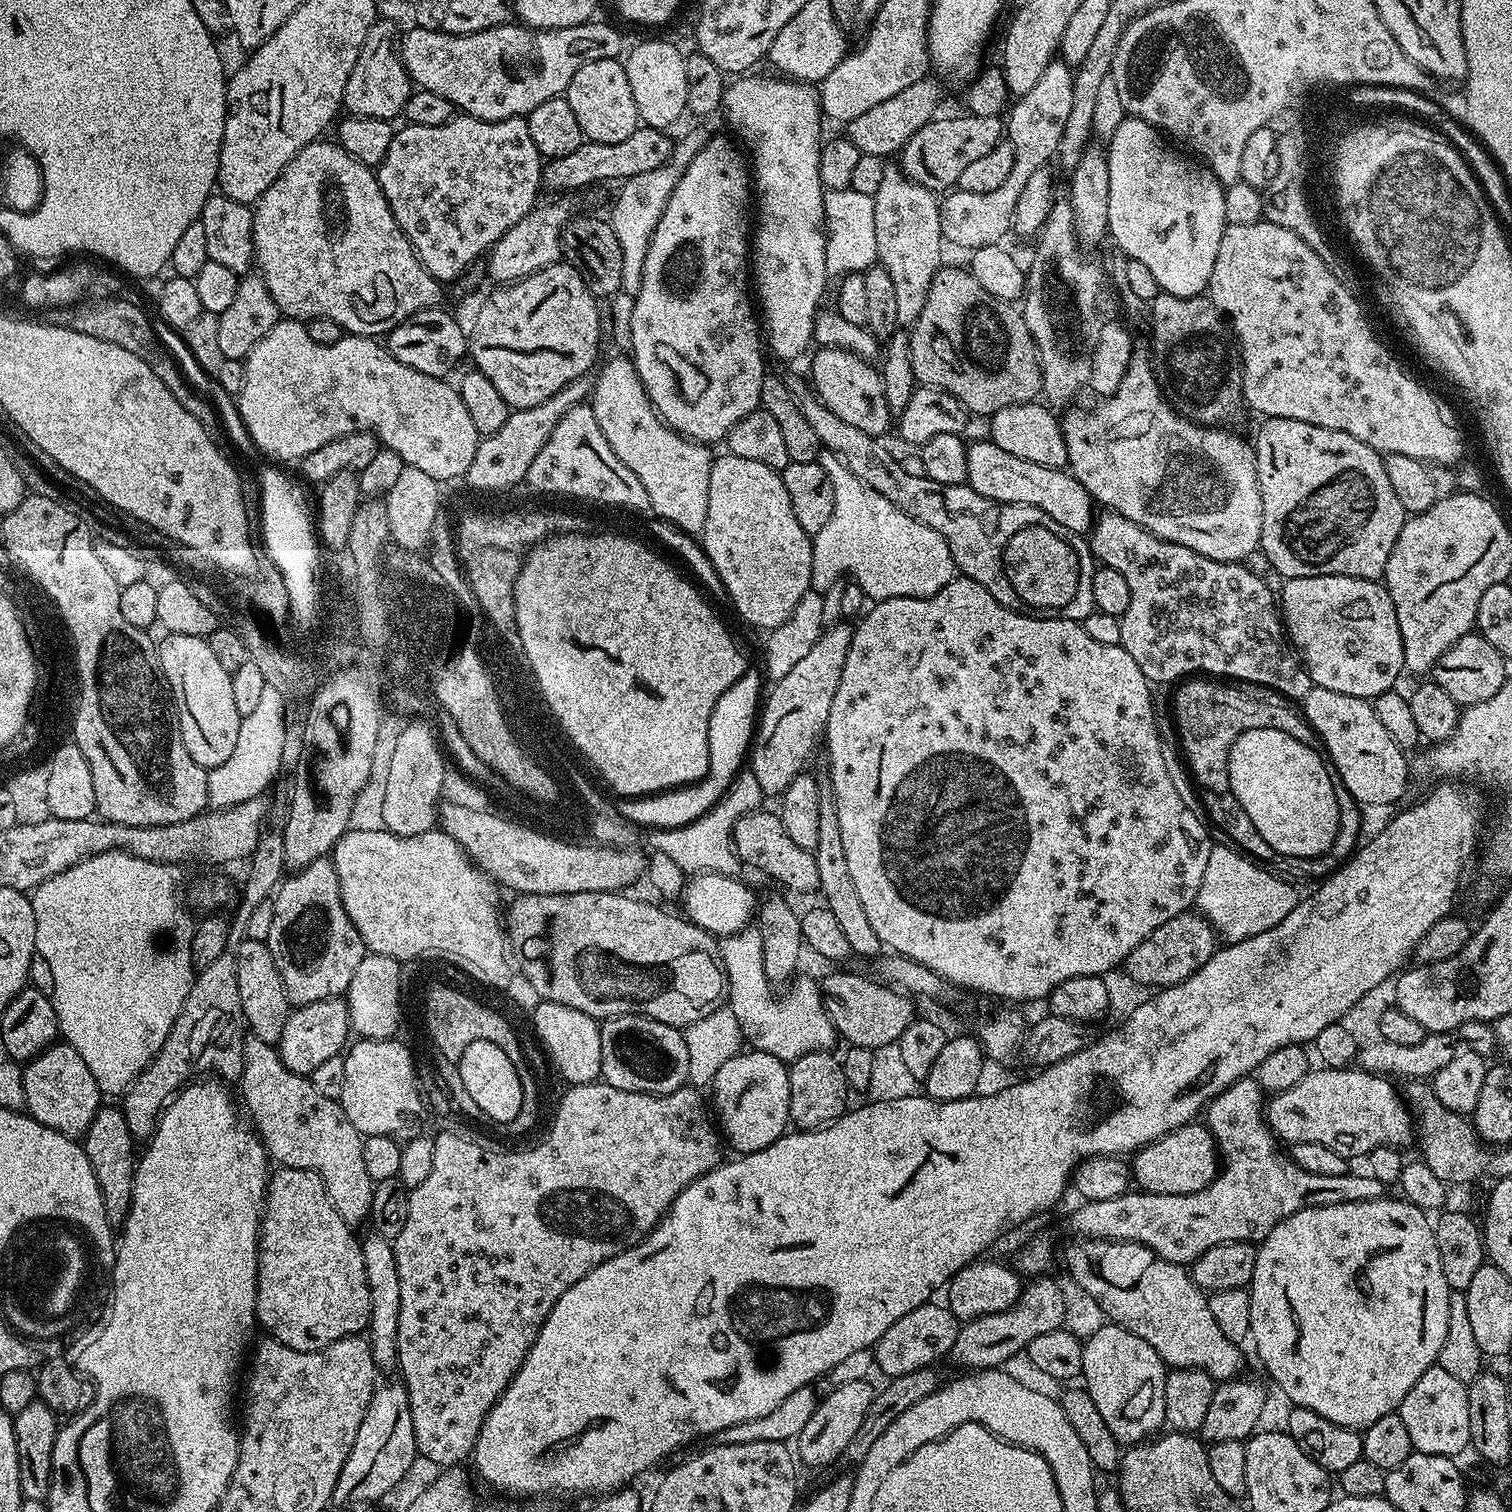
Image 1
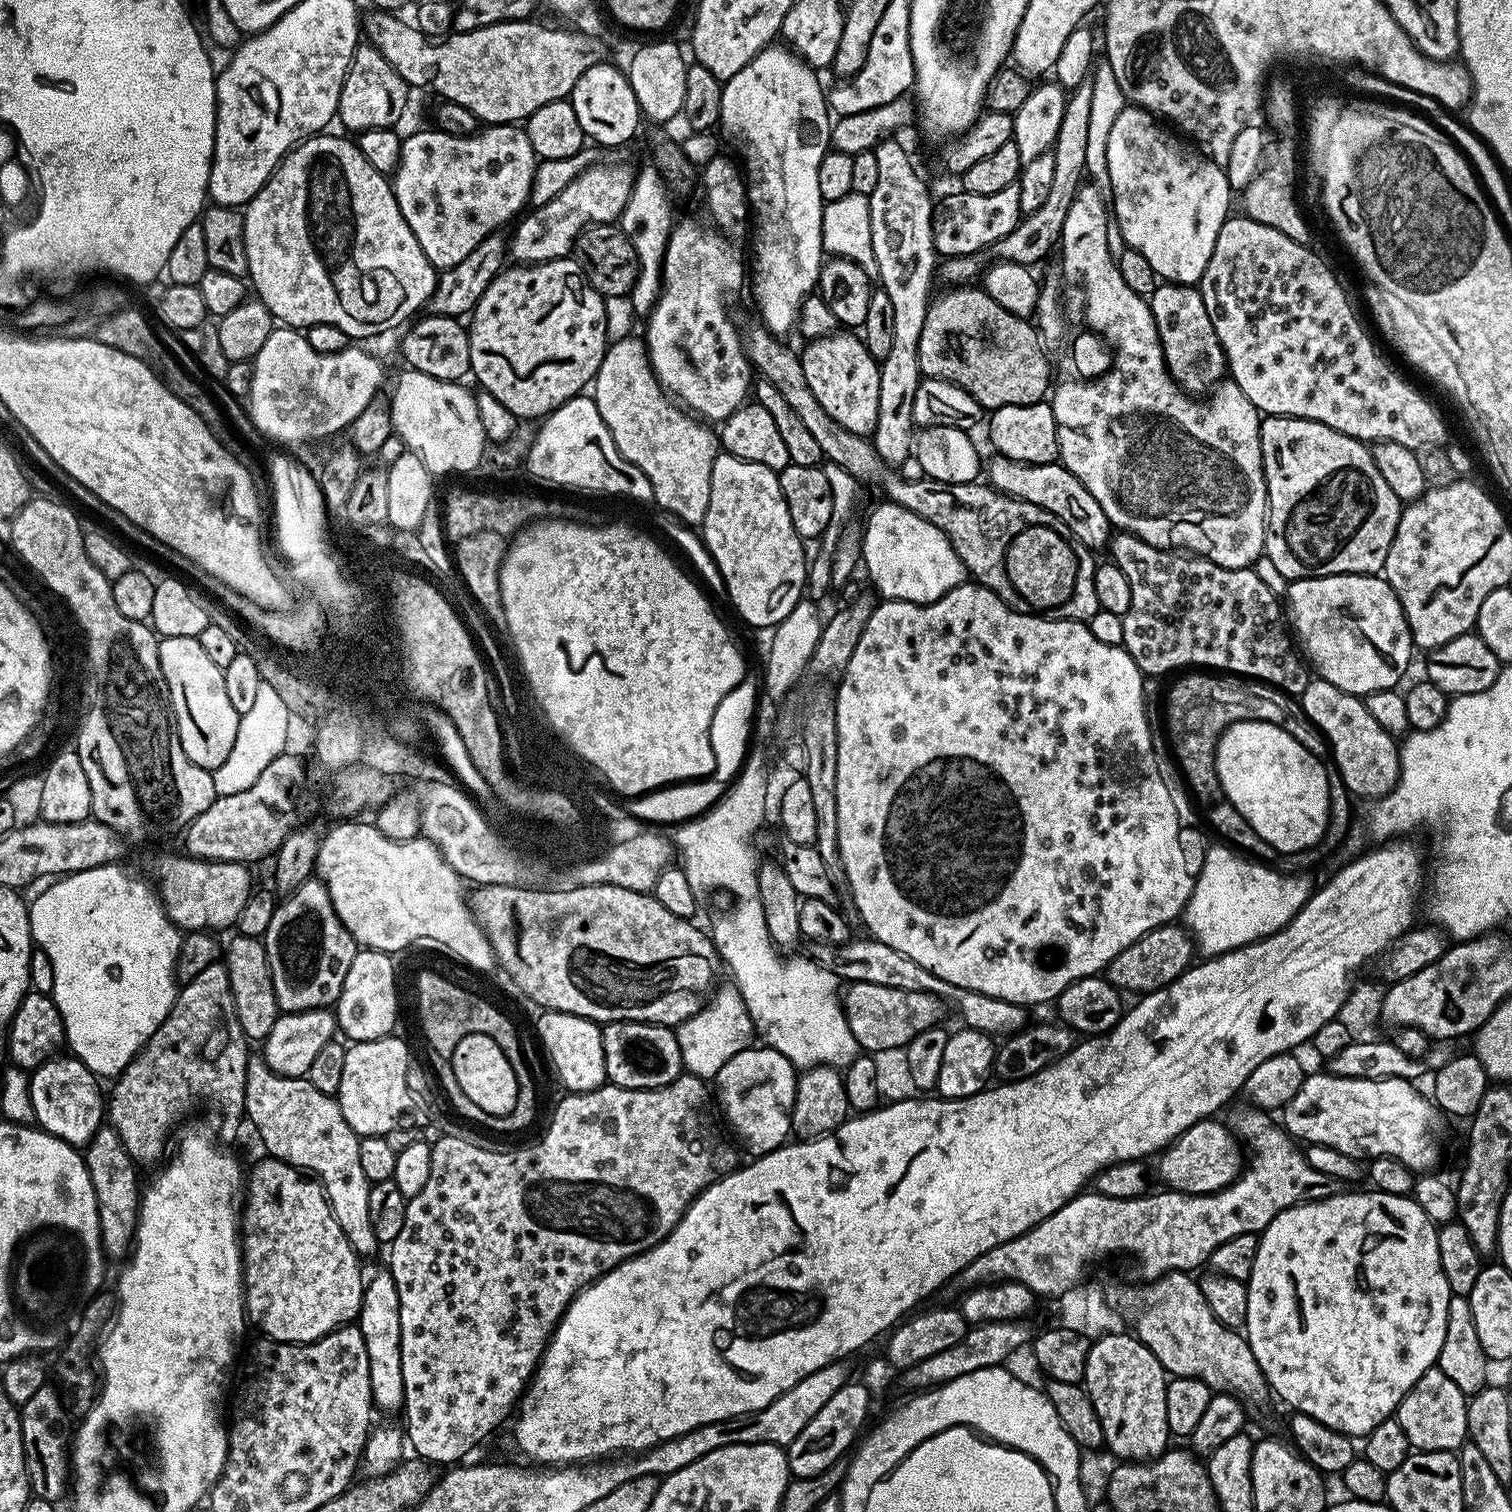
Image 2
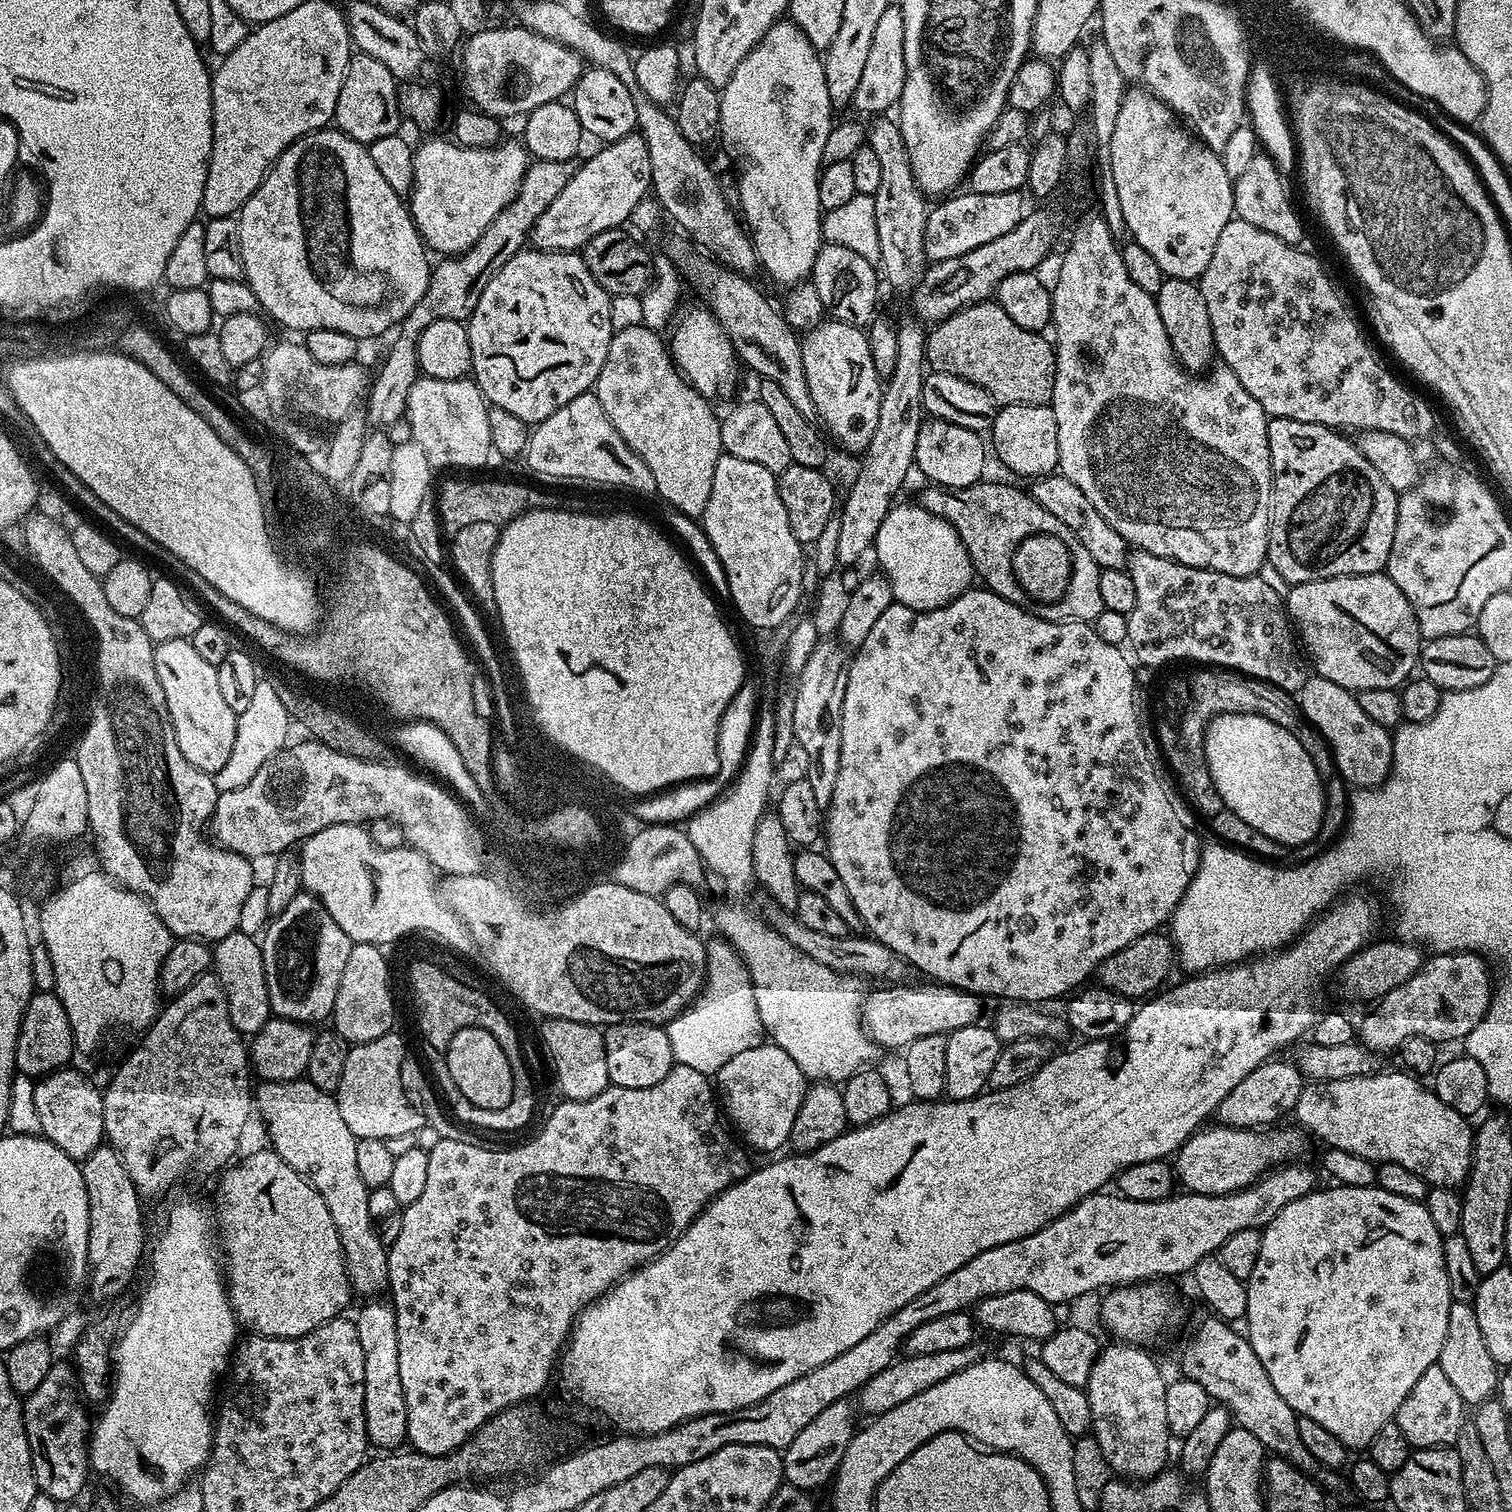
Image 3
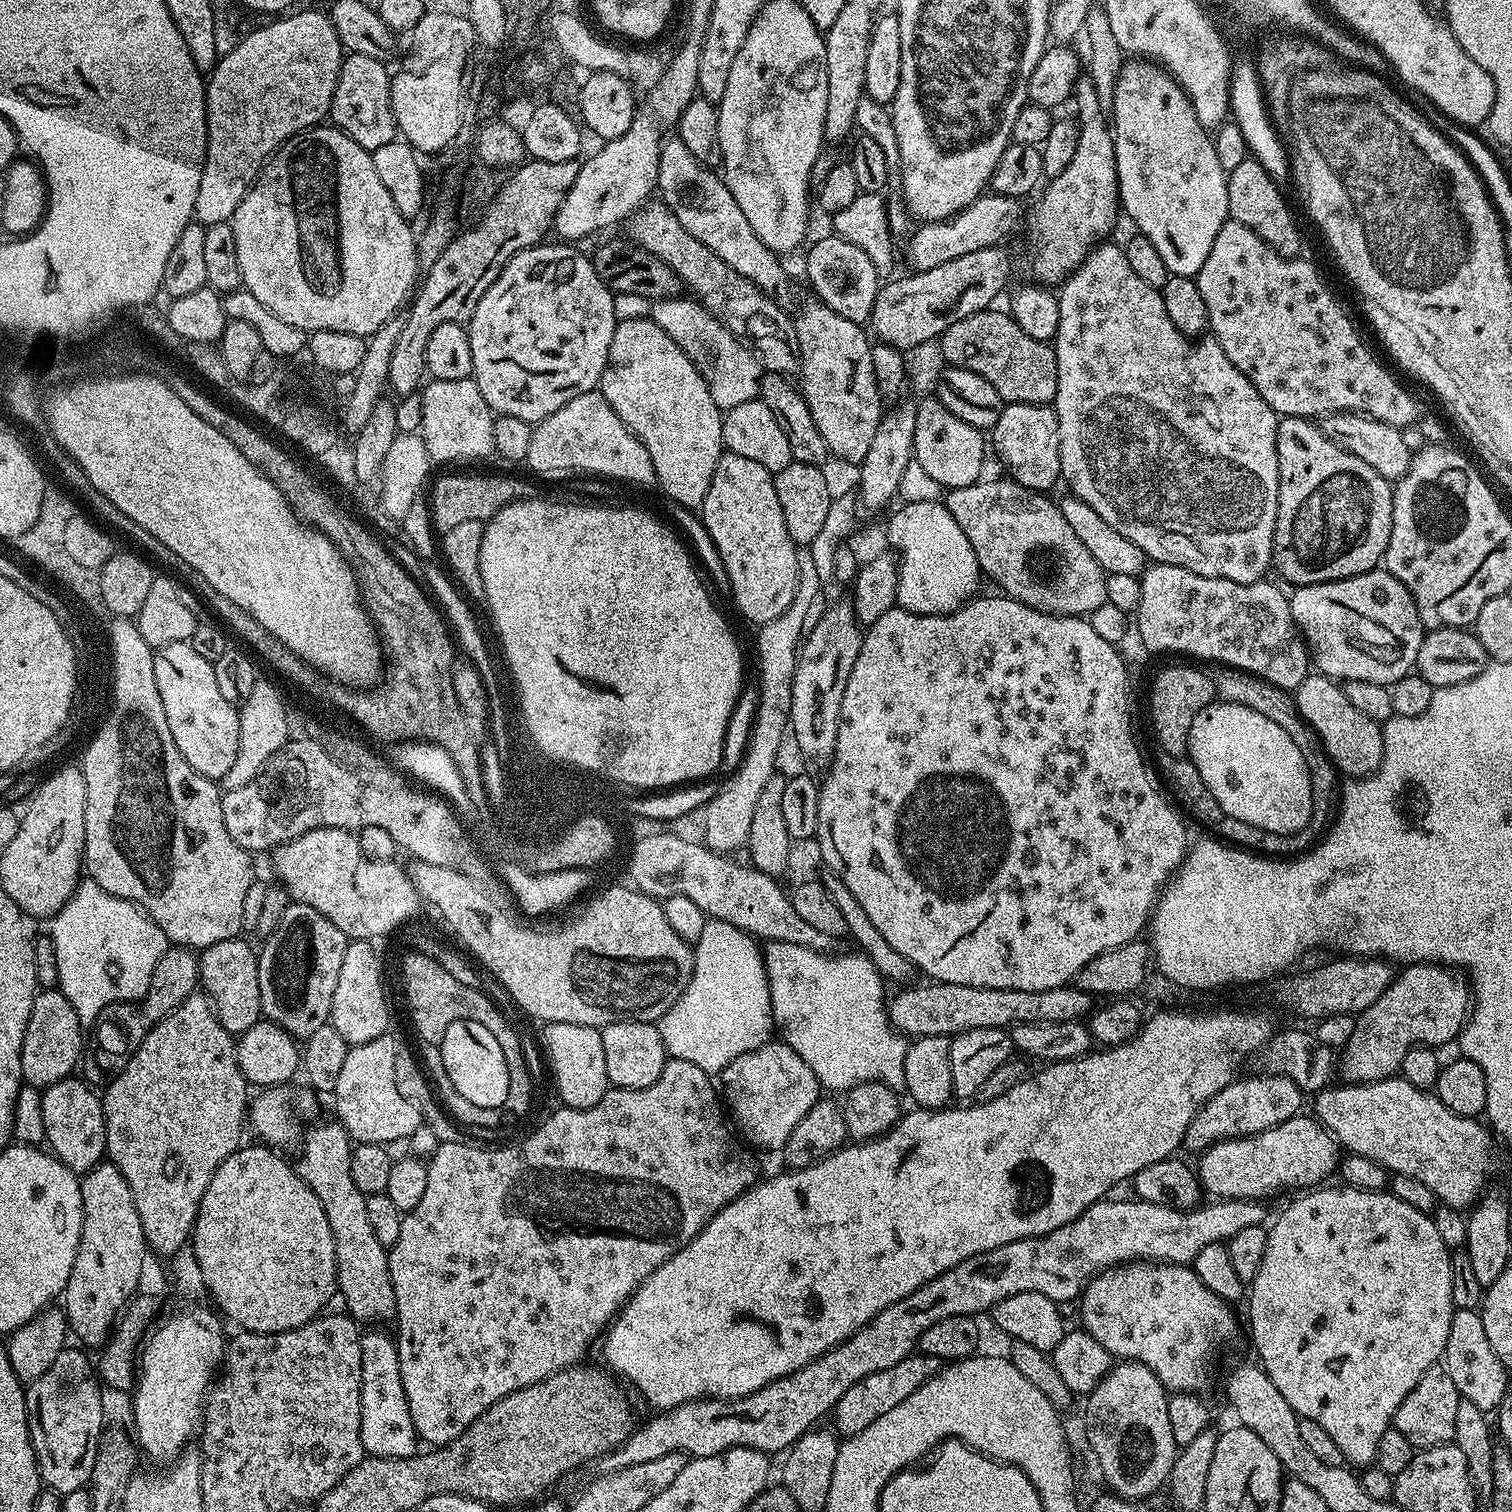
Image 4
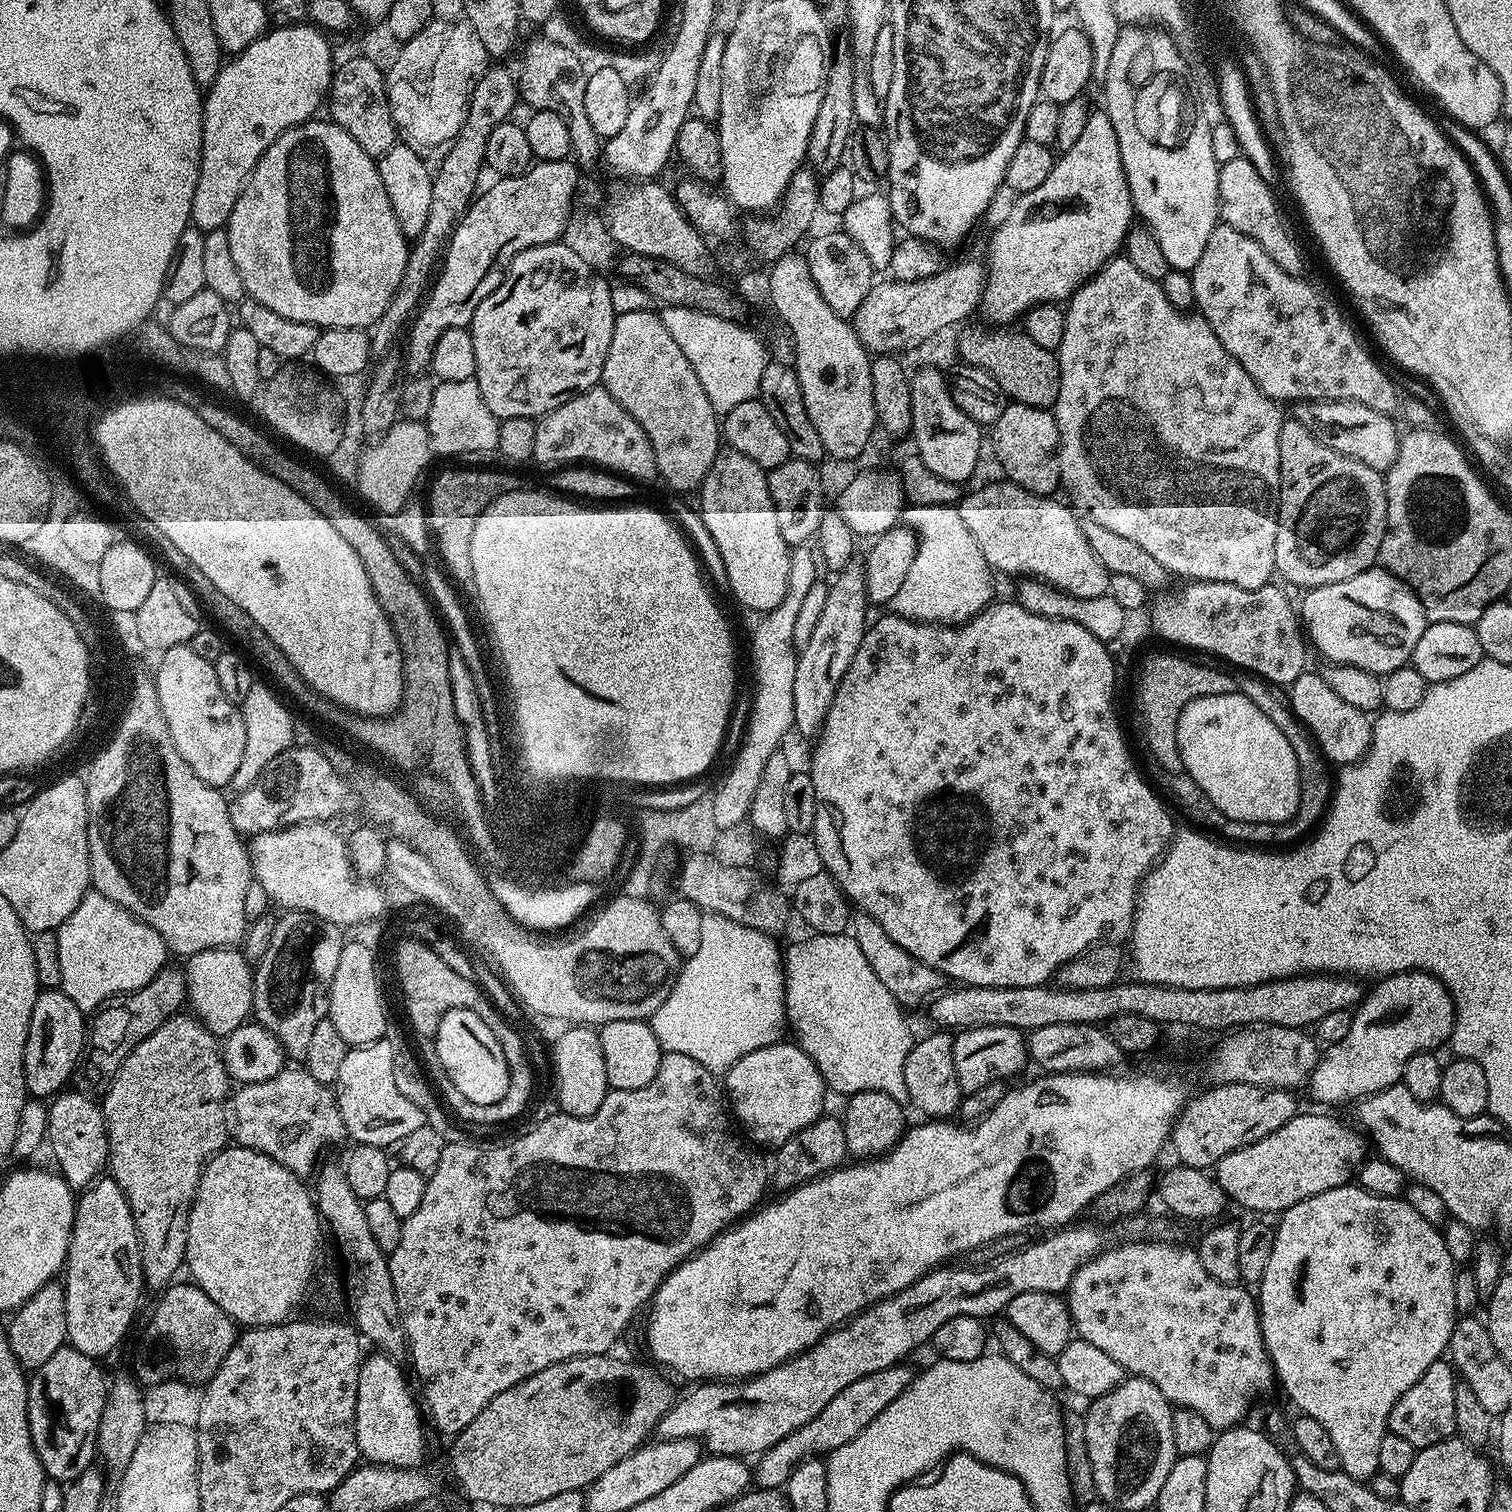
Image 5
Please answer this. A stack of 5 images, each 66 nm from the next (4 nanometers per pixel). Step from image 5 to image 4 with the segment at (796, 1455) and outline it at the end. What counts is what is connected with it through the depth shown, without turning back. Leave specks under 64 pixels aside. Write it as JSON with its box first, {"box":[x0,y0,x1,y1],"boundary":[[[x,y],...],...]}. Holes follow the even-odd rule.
{"box":[834,1354,942,1438],"boundary":[[[913,1354],[902,1358],[902,1362],[890,1366],[887,1370],[866,1374],[866,1378],[862,1378],[862,1382],[854,1382],[854,1386],[850,1386],[850,1390],[846,1390],[846,1394],[842,1394],[842,1398],[836,1403],[834,1409],[835,1431],[841,1437],[847,1438],[866,1430],[866,1426],[870,1426],[870,1422],[882,1418],[882,1414],[888,1413],[893,1406],[898,1406],[905,1398],[910,1398],[910,1394],[914,1394],[914,1390],[918,1390],[918,1386],[922,1386],[930,1378],[934,1378],[934,1374],[938,1374],[941,1367],[942,1362],[936,1356]]]}

